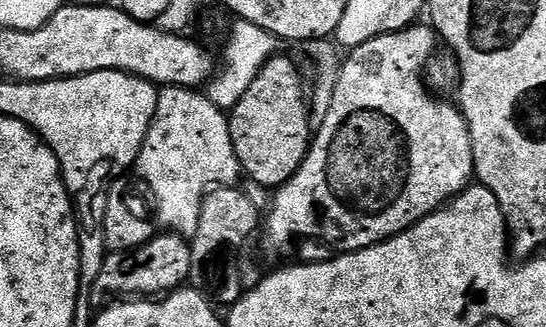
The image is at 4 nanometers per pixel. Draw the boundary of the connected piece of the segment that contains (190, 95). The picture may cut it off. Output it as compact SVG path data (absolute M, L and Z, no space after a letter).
M163 87L158 93L154 121L138 155L137 172L139 178L150 187L150 192L158 203L157 223L163 229L173 230L187 238L193 238L196 234L196 226L200 226L202 200L207 192L219 186L234 186L239 183L240 169L236 150L232 146L227 113L217 108L201 91L193 88Z

